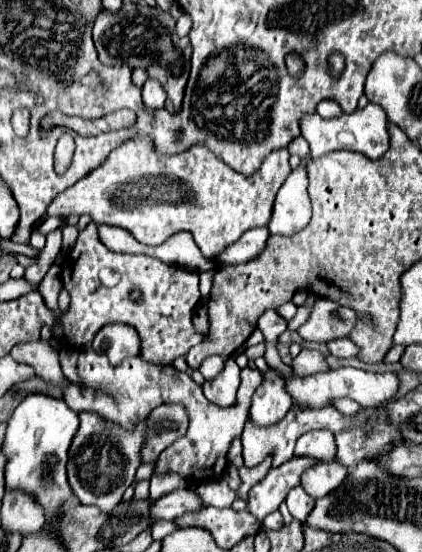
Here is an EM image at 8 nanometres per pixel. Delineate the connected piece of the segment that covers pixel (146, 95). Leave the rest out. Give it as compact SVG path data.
M147 80L143 84L143 104L149 110L157 110L157 108L164 108L165 105L165 92L161 90L157 80Z

